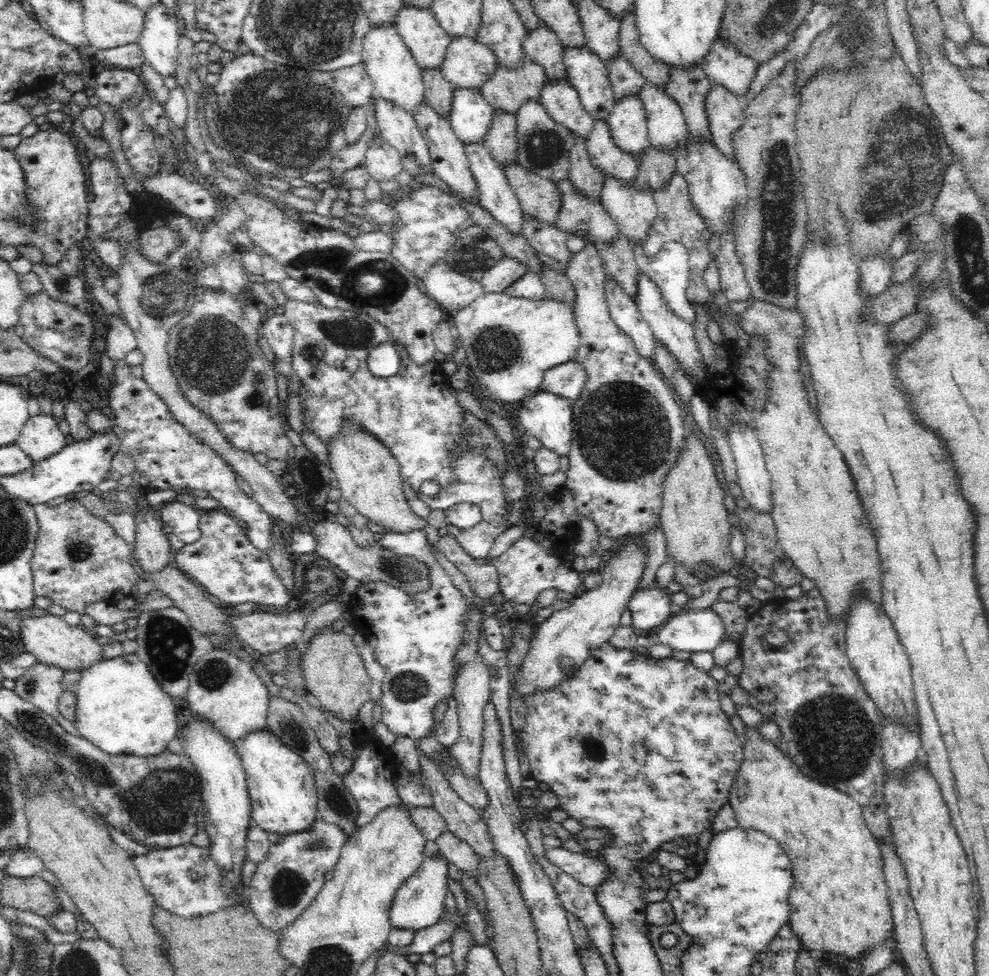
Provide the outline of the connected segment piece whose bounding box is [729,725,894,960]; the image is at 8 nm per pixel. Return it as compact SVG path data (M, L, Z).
M746 726L744 730L747 741L743 745L744 761L737 770L729 792L729 804L735 812L737 824L743 829L764 832L784 846L794 868L789 925L801 944L812 952L818 950L848 960L866 957L872 948L892 937L894 930L884 861L877 838L867 827L861 806L853 798L802 774L778 745L760 735L757 727Z

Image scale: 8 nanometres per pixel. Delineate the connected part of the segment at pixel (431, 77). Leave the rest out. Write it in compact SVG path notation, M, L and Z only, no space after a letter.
M440 68L422 70L425 103L442 118L450 116L455 88L444 78Z

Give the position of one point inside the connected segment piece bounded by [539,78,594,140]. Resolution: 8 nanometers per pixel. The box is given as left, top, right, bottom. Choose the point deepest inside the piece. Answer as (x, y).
(559, 97)

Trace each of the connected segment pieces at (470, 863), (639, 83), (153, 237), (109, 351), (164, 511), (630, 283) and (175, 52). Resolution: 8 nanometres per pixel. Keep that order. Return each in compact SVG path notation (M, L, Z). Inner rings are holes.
M446 829L435 840L439 852L443 854L446 860L454 863L459 870L474 876L477 882L477 866L479 863L478 855L472 849L470 844L459 839L455 833Z
M621 54L610 60L606 67L617 100L626 96L639 96L638 92L642 92L646 79Z
M168 225L149 228L139 234L141 253L154 264L164 263L172 252L184 246L183 240L184 237Z
M108 314L107 319L109 331L106 336L105 352L114 361L122 360L129 352L136 350L137 338L125 318Z
M174 500L160 510L162 524L170 525L173 533L185 544L192 544L201 537L202 517L197 507Z
M618 236L610 244L595 245L604 266L605 279L614 277L624 292L638 302L639 269L635 262L634 246L634 243L623 236Z
M160 2L146 10L144 16L144 28L137 43L145 56L145 62L149 64L164 79L176 72L177 58L179 56L179 20L176 6L166 7Z

